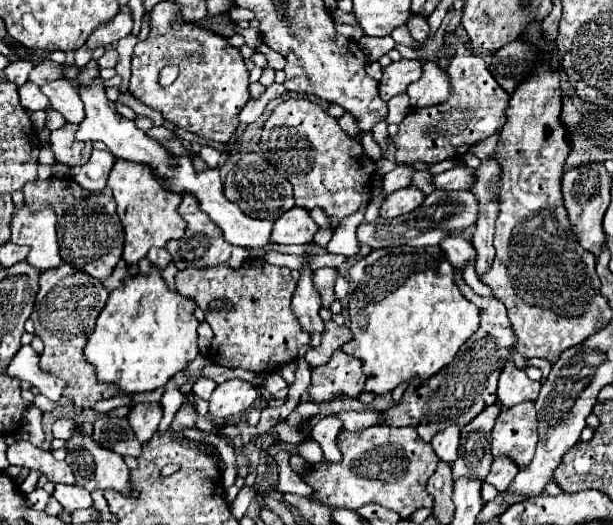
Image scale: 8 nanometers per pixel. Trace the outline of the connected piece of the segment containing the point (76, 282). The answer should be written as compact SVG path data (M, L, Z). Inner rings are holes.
M62 264L40 274L40 292L36 296L34 312L30 316L36 326L36 334L44 342L40 366L46 372L52 372L54 376L66 380L62 396L74 398L72 404L76 408L92 408L98 400L102 400L102 392L106 388L118 388L116 384L100 382L96 378L96 368L84 356L86 340L94 330L94 322L102 312L108 294L108 288L100 280L88 276L82 270L76 270L70 264Z

